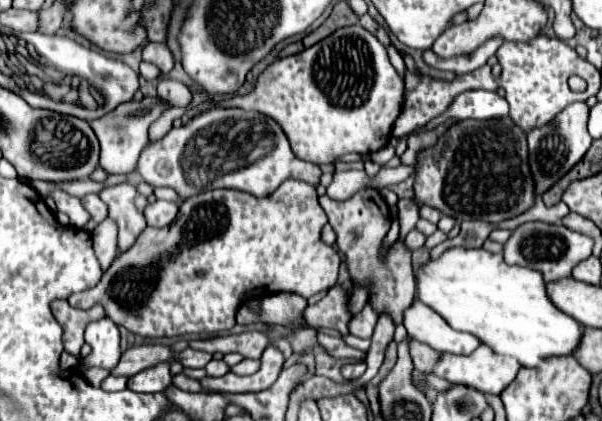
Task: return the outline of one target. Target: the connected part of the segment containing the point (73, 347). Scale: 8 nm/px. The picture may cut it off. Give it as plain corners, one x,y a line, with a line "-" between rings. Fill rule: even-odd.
54,300
50,308
52,308
54,318
64,330
64,336
62,336
64,350
80,358
80,348
84,344
84,328
88,322
105,316
104,308
96,304
90,310
76,310
66,300

